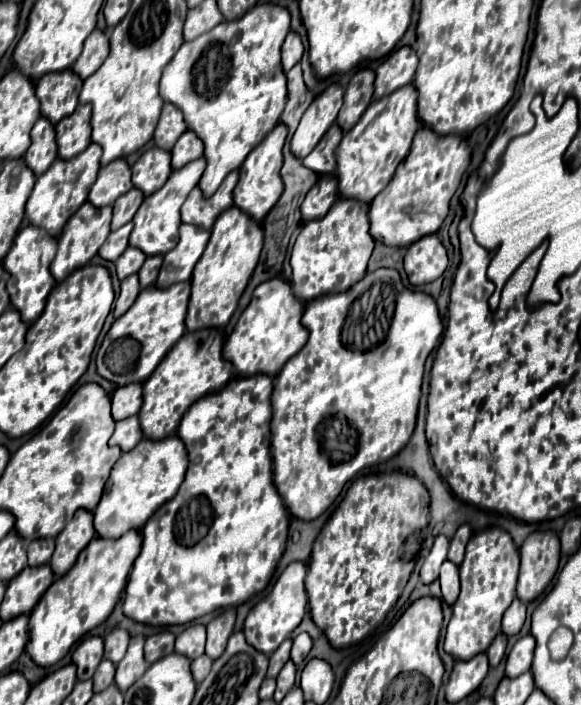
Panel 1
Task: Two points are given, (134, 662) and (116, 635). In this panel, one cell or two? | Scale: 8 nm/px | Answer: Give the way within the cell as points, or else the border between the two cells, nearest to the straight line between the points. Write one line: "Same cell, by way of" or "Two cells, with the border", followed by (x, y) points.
Two cells, with the border (116, 665), (118, 665), (124, 659), (131, 637)

